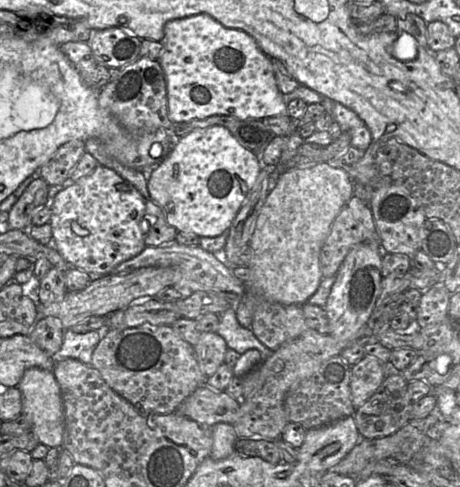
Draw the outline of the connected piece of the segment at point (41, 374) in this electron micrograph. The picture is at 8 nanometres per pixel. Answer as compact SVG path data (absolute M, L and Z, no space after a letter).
M37 367L27 369L17 388L22 396L22 413L32 424L32 432L39 443L49 448L62 448L64 434L64 407L60 386L52 370Z

